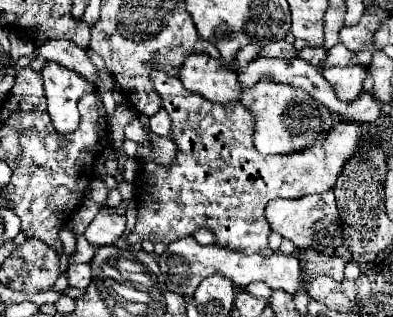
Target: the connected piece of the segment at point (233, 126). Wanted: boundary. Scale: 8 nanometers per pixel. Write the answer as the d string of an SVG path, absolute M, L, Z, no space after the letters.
M152 71L150 79L154 81L154 89L162 97L162 107L172 117L172 137L178 145L178 155L172 167L160 167L152 161L142 163L138 175L138 221L128 239L130 245L142 243L150 239L152 243L174 243L174 239L184 239L186 235L194 235L198 229L210 229L216 235L216 245L226 247L228 251L238 251L244 255L272 255L274 251L268 247L270 225L266 223L264 209L268 201L284 197L298 199L310 193L324 193L334 187L342 165L354 155L360 147L362 139L370 139L368 131L364 131L358 123L338 123L332 129L332 135L318 139L312 147L294 153L294 155L274 155L264 157L254 147L254 115L242 107L242 103L218 105L210 103L202 95L194 95L186 91L178 77L170 77L164 71Z

